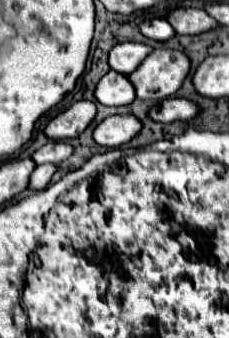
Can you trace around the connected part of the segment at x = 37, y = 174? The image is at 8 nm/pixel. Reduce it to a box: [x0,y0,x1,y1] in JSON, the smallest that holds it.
[29,163,59,189]

